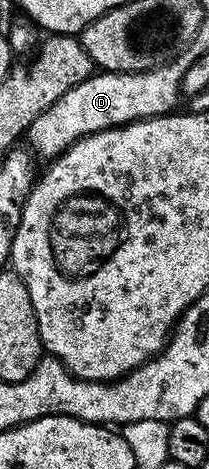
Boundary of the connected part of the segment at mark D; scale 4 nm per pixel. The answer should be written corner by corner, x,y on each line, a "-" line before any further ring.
185,54
178,55
168,64
158,64
156,68
145,68
141,72
106,72
98,71
88,76
79,86
71,86
67,94
56,100
54,104
47,106
29,127
27,133
28,147
38,157
49,156
56,158
65,152
70,144
80,140
82,136
89,136
93,132
101,132
105,128
120,128
123,124
131,124
135,120
149,120
152,116
168,116
174,111
177,99
182,99
181,79
189,65
190,57

